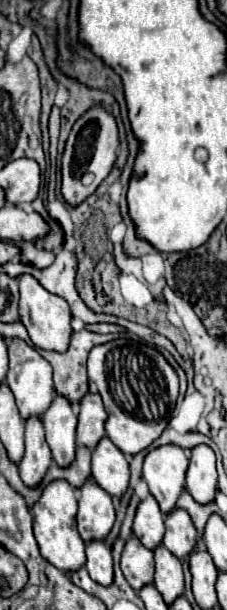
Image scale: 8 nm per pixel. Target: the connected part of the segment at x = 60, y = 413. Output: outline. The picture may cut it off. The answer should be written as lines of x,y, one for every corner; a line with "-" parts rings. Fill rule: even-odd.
55,396
51,408
43,416
43,426
45,426
45,436
47,444
53,452
53,460
57,466
65,468
65,464
73,462
77,442
77,416
71,408
71,404
63,396

